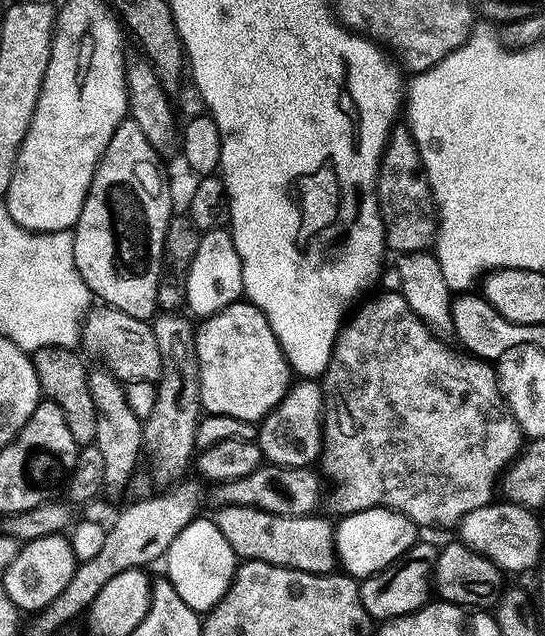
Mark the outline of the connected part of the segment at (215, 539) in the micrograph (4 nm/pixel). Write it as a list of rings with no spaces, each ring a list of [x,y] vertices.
[[[199,516],[172,541],[165,557],[166,577],[183,602],[198,614],[209,613],[224,598],[233,582],[239,559],[214,519]]]

